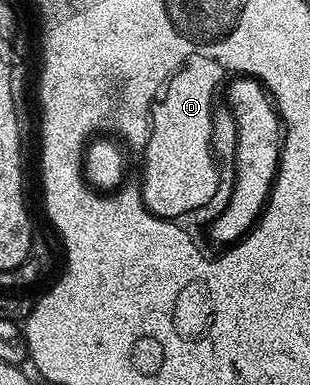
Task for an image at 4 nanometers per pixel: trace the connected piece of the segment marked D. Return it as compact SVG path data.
M193 49L191 56L182 61L183 68L168 81L159 104L151 111L151 136L147 139L147 148L141 151L145 205L157 217L172 221L182 220L182 215L191 215L210 203L215 213L233 209L235 187L239 187L239 115L235 115L235 103L231 103L231 87L235 87L235 83L255 83L255 87L263 91L263 97L269 97L267 107L271 107L271 115L275 115L280 132L289 129L283 116L283 103L279 103L275 87L271 87L263 75L229 71L219 61L219 55L209 55L209 52L198 49Z

